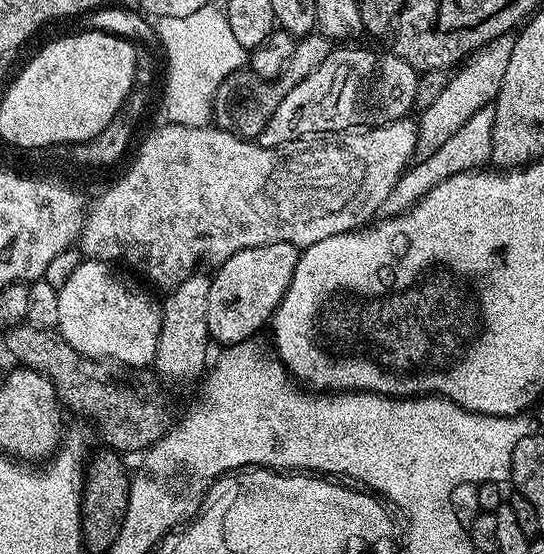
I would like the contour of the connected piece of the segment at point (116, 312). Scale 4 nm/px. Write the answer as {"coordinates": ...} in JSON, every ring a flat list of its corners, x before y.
{"coordinates":[[81,260,58,296,58,329,78,352,91,358,107,358,133,368,148,368,156,361,158,332,162,332,161,303,144,290,131,290,116,279,111,265]]}

